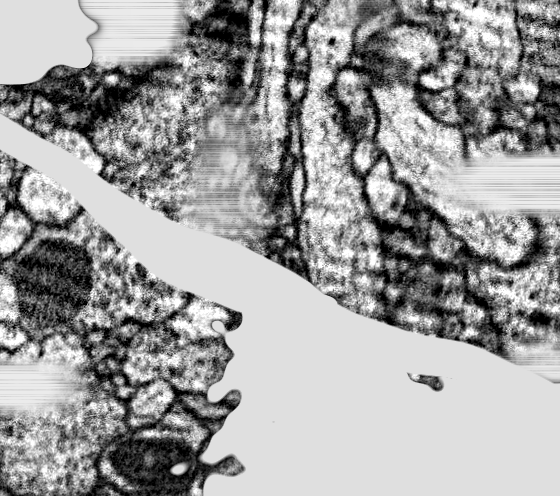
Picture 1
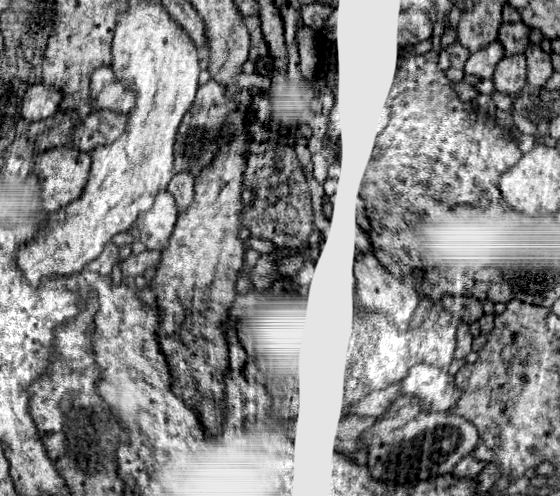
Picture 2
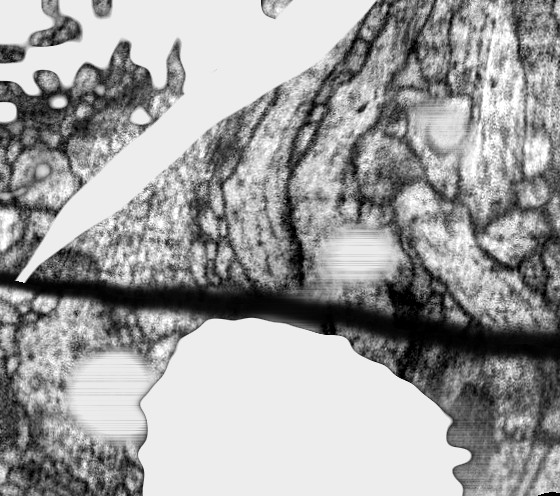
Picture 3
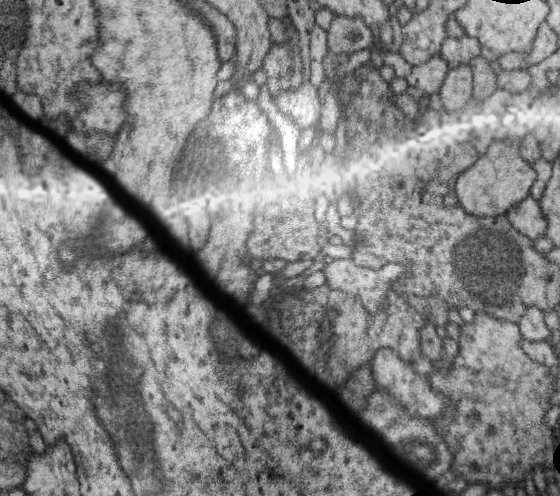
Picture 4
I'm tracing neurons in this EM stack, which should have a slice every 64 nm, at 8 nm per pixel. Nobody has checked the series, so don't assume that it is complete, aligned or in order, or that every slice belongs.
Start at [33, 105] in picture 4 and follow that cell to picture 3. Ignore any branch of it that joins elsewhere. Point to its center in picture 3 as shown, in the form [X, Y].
[537, 152]

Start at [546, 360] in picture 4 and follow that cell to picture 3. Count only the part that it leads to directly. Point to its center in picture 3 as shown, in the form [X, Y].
[46, 302]

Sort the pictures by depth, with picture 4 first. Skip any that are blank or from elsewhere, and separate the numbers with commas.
4, 2, 1, 3

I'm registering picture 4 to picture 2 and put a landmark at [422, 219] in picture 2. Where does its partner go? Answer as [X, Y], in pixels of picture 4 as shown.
[396, 234]

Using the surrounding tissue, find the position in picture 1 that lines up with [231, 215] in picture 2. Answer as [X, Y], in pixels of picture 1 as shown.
[312, 195]

